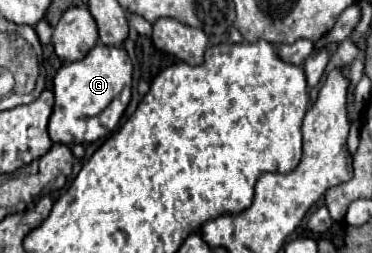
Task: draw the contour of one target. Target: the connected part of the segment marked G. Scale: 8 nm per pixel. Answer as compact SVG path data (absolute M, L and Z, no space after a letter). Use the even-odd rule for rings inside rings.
M96 44L84 60L70 62L54 76L54 112L48 122L52 142L66 146L96 142L120 122L132 96L132 62L124 48Z

